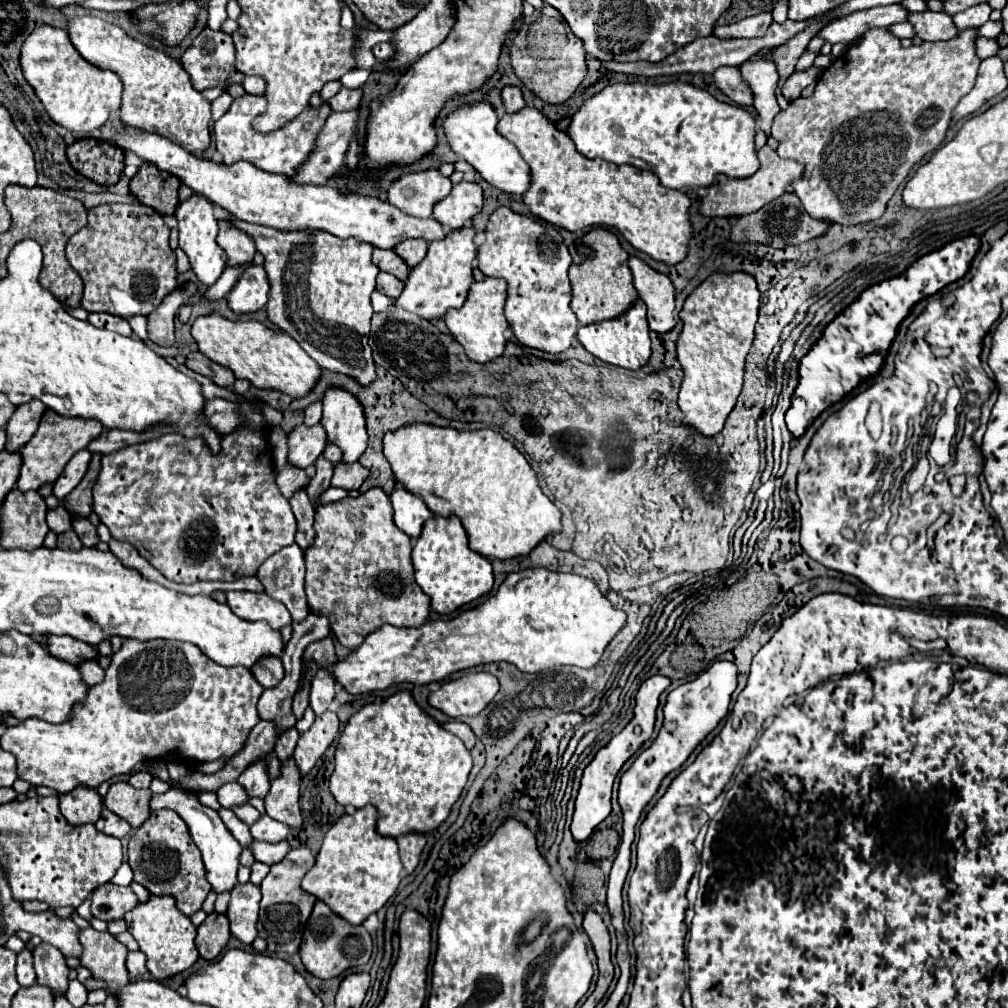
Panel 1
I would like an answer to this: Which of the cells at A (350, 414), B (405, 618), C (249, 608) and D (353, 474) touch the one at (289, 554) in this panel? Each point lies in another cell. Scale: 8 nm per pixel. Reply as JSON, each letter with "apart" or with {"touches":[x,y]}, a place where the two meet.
{"A":"apart","B":{"touches":[304,583]},"C":{"touches":[281,603]},"D":"apart"}

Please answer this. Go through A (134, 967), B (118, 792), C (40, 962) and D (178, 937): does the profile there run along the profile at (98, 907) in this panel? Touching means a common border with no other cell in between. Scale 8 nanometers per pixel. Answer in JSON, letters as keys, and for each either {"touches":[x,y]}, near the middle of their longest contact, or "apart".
{"A":"apart","B":"apart","C":"apart","D":{"touches":[129,910]}}

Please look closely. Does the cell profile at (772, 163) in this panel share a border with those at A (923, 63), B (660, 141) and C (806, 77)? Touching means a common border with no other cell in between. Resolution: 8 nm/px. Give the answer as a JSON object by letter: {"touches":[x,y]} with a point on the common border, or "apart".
{"A":{"touches":[795,161]},"B":{"touches":[738,178]},"C":"apart"}

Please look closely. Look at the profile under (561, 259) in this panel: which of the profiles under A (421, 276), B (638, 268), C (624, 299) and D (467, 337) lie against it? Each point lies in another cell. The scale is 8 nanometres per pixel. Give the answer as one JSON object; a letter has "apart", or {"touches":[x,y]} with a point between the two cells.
{"A":{"touches":[476,255]},"B":"apart","C":{"touches":[571,286]},"D":{"touches":[506,295]}}

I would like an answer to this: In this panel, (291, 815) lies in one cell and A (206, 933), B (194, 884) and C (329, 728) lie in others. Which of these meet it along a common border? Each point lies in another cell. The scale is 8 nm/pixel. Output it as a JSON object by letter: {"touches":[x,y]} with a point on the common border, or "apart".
{"A":"apart","B":"apart","C":{"touches":[297,767]}}

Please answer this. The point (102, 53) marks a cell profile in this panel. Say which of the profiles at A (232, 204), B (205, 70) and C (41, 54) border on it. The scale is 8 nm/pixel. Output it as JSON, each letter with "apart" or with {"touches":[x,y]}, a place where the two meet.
{"A":{"touches":[167,139]},"B":{"touches":[188,76]},"C":{"touches":[96,65]}}

